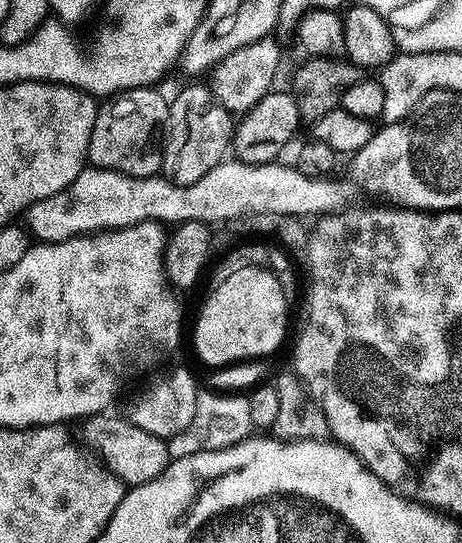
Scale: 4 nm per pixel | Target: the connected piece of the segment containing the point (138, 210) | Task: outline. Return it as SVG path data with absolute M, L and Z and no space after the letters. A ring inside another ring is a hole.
M226 159L220 161L215 167L211 167L211 171L207 171L207 175L203 175L203 179L199 179L199 183L194 185L176 185L164 175L156 177L128 177L122 173L116 173L110 169L95 169L86 167L80 175L74 179L63 191L59 191L55 195L51 195L47 199L39 199L39 203L35 203L31 210L33 216L33 229L31 233L38 242L48 243L50 241L66 241L72 237L79 237L82 233L95 233L104 231L106 229L122 229L123 227L131 227L138 225L144 221L156 221L158 223L166 223L165 221L173 221L172 223L180 223L183 221L204 221L206 223L214 223L213 221L222 221L222 223L231 222L237 216L251 215L257 212L271 212L278 215L295 216L300 219L307 218L308 213L312 215L324 215L327 213L335 213L346 208L347 201L345 201L345 187L343 184L333 181L334 179L326 179L324 177L308 177L303 175L292 164L281 165L282 163L274 163L272 165L248 165L236 159Z

